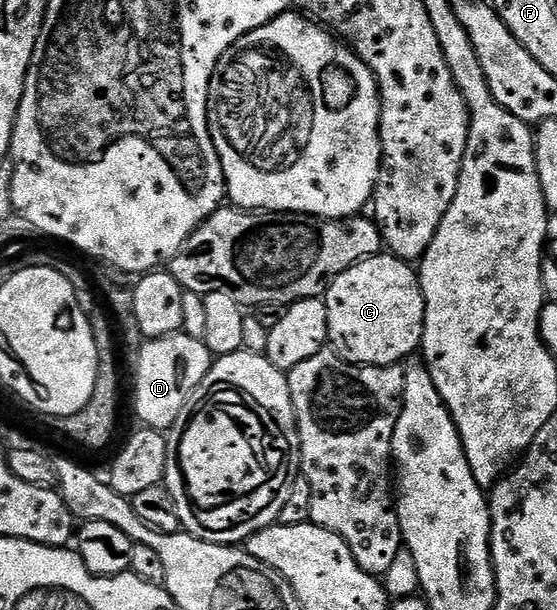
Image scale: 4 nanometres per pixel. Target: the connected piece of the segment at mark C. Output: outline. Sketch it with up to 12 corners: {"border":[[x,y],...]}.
{"border":[[384,251],[337,275],[327,340],[350,365],[423,344],[419,274]]}

